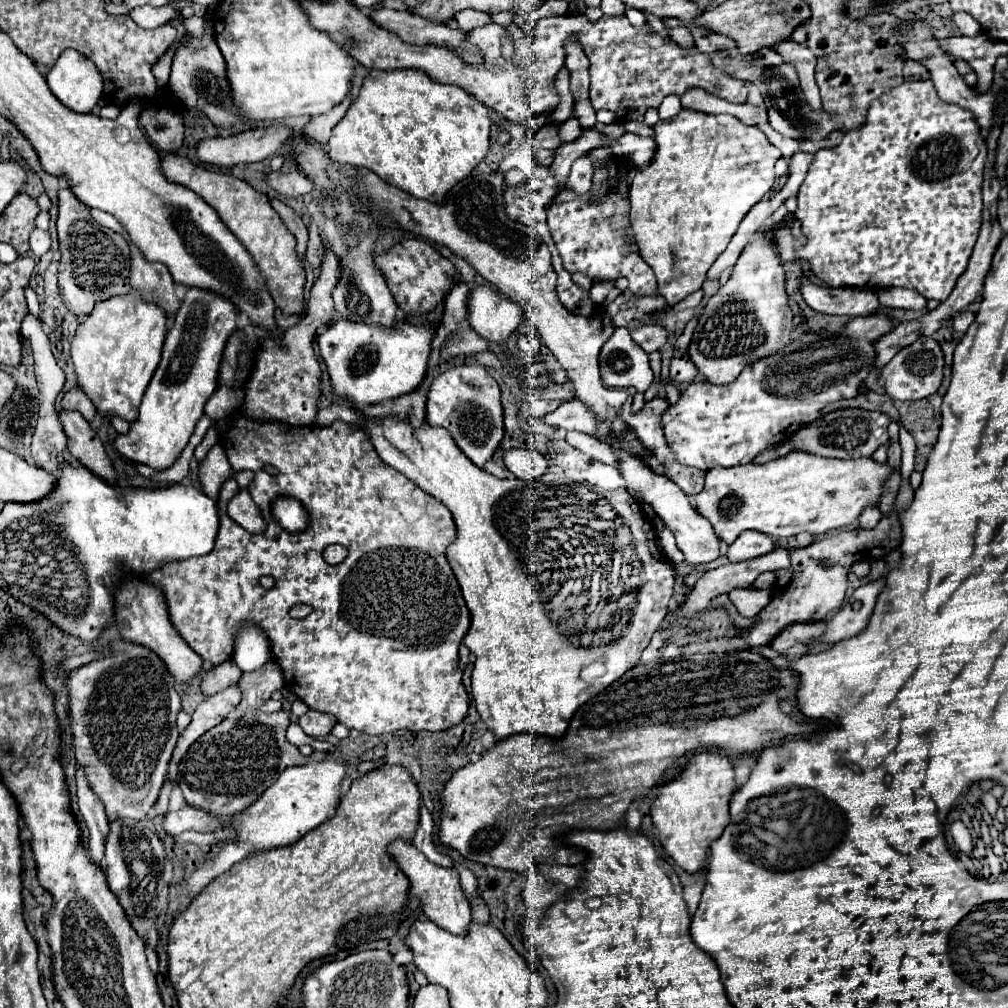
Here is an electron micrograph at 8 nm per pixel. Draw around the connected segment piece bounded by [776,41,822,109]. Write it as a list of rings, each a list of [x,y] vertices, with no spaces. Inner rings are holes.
[[[786,41],[786,45],[778,45],[778,55],[782,55],[784,61],[790,61],[798,69],[798,75],[802,77],[802,89],[806,93],[806,99],[814,109],[822,107],[818,85],[814,81],[814,69],[816,69],[816,55],[804,45],[804,43],[794,43]]]

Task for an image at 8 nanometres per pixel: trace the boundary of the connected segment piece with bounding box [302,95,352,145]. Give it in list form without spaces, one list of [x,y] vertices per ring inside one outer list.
[[[348,95],[348,97],[346,97],[340,105],[336,105],[334,109],[326,111],[326,113],[322,113],[322,115],[314,115],[314,117],[304,125],[302,137],[312,139],[312,141],[318,141],[320,145],[328,145],[328,137],[330,137],[332,127],[344,117],[344,113],[346,113],[346,109],[350,107],[350,103],[352,103],[352,99],[350,99],[350,95]]]

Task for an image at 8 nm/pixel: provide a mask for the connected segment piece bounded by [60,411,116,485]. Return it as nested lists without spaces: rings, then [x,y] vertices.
[[[60,411],[60,421],[68,437],[70,455],[96,477],[116,485],[116,471],[104,451],[102,441],[96,439],[96,433],[90,429],[86,419],[76,411]]]

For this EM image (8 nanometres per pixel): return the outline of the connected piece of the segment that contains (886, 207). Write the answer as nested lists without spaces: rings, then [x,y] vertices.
[[[908,79],[898,87],[888,89],[878,99],[874,99],[868,107],[866,121],[860,129],[852,129],[844,133],[844,139],[834,149],[820,149],[814,153],[814,161],[810,165],[808,177],[798,191],[798,209],[796,217],[802,221],[802,233],[808,239],[808,245],[814,247],[816,255],[810,259],[812,273],[822,279],[830,287],[860,287],[860,289],[882,289],[882,287],[906,287],[914,289],[926,299],[946,301],[952,293],[958,277],[966,271],[968,259],[972,255],[974,243],[980,233],[982,223],[982,175],[986,163],[986,141],[982,141],[980,127],[974,121],[974,113],[962,109],[954,103],[946,103],[936,95],[936,89],[930,79]]]

